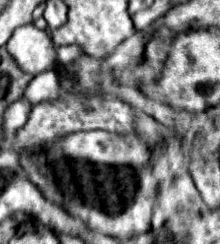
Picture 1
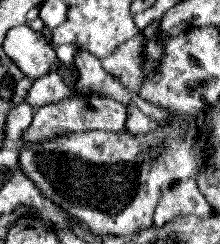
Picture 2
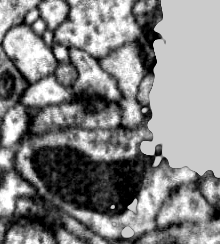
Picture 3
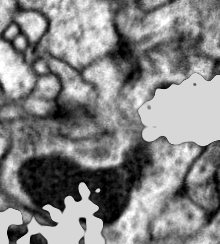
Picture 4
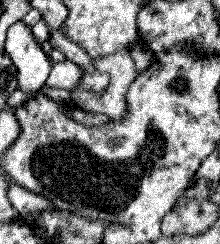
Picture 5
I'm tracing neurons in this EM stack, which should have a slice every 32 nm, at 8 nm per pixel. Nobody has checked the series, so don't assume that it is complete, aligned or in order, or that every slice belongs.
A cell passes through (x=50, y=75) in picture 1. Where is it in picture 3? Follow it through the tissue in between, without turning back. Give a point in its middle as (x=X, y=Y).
(x=49, y=92)

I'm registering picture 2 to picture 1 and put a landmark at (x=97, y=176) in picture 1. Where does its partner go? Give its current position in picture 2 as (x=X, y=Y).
(x=97, y=178)

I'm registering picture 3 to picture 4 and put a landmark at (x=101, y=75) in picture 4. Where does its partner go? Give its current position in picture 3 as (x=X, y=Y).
(x=119, y=65)

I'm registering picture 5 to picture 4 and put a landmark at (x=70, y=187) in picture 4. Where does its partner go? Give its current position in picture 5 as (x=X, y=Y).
(x=81, y=175)

